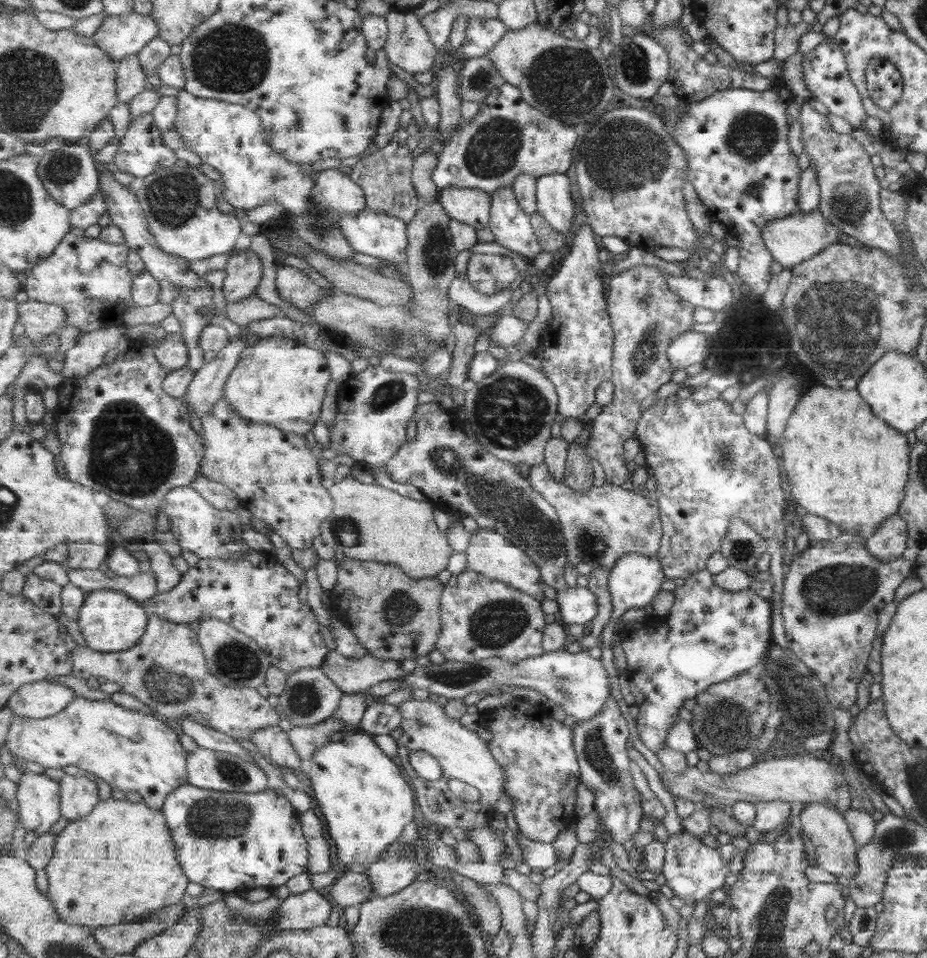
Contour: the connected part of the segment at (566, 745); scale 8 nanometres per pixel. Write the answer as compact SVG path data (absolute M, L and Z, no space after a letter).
M517 698L507 704L497 706L497 708L493 709L491 718L489 718L485 724L483 724L483 722L479 722L479 735L481 735L481 738L484 738L485 741L489 743L489 747L491 747L491 750L493 751L493 755L495 755L497 761L503 765L503 769L505 769L505 773L507 773L506 796L509 796L513 802L513 818L518 826L519 832L527 838L531 838L531 840L545 843L555 842L561 830L565 830L565 828L569 826L575 826L575 824L579 821L579 818L576 816L577 795L579 795L579 788L582 783L580 762L578 761L576 743L574 742L574 732L571 728L565 726L565 724L557 722L557 720L553 720L550 714L551 711L549 709L549 704L530 704L523 698Z

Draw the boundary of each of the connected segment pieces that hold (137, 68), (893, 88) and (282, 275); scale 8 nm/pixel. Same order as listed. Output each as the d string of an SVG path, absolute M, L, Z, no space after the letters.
M139 53L123 57L117 70L117 96L120 103L130 103L147 88L147 75L139 61Z
M873 57L867 63L867 74L875 74L875 92L871 94L871 102L888 110L898 102L901 96L902 80L899 71L883 57Z
M278 263L275 279L279 296L307 314L311 312L311 305L331 296L330 290L319 287L303 270L293 266Z

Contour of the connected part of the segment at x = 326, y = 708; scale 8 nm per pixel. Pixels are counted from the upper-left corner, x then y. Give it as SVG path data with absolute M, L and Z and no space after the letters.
M321 667L299 669L296 673L289 675L285 691L279 697L278 709L282 717L289 720L292 726L311 727L331 718L339 708L343 695L343 690L327 676Z

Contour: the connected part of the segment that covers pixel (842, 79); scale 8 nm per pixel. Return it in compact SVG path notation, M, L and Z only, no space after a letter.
M825 38L825 42L803 53L801 66L801 78L811 94L811 100L819 101L830 114L849 122L853 130L864 124L866 113L862 102L860 102L856 88L849 80L843 54L832 39Z

